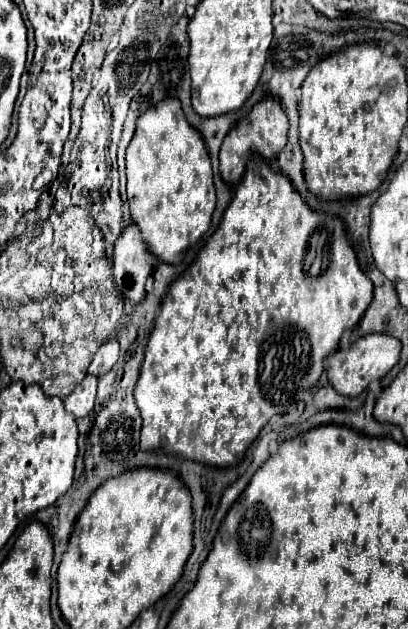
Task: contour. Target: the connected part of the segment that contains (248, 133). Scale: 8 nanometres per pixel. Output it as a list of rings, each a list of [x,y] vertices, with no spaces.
[[[263,98],[261,102],[257,102],[251,112],[247,114],[247,118],[243,120],[243,124],[237,124],[231,134],[227,134],[227,138],[223,140],[223,150],[219,154],[221,160],[221,178],[225,180],[225,184],[235,186],[239,184],[245,164],[247,164],[247,156],[255,150],[259,152],[265,160],[273,158],[275,154],[279,154],[279,150],[283,150],[283,146],[287,144],[287,130],[289,130],[289,122],[287,122],[287,114],[281,106],[279,100],[275,98]]]

